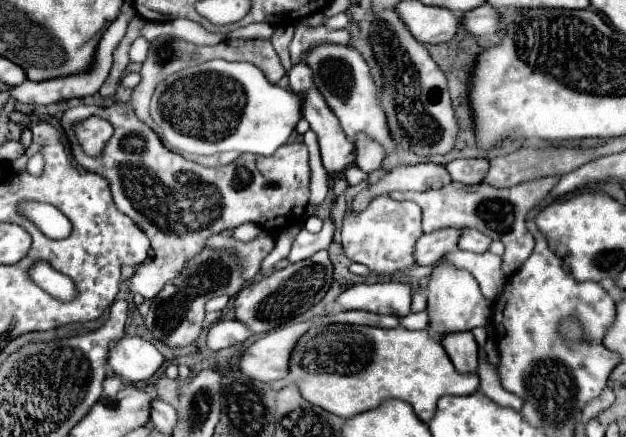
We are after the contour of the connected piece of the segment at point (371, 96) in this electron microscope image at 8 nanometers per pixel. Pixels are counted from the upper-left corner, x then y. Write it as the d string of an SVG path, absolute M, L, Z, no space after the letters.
M320 44L314 50L310 50L310 54L304 56L304 62L314 70L316 86L322 92L328 106L332 108L332 112L336 114L336 118L340 120L340 126L344 134L348 136L348 140L356 142L356 134L364 132L372 140L376 140L386 150L386 154L392 154L396 144L388 128L388 118L384 114L384 108L378 102L374 78L370 74L366 60L360 56L360 52L350 46Z

